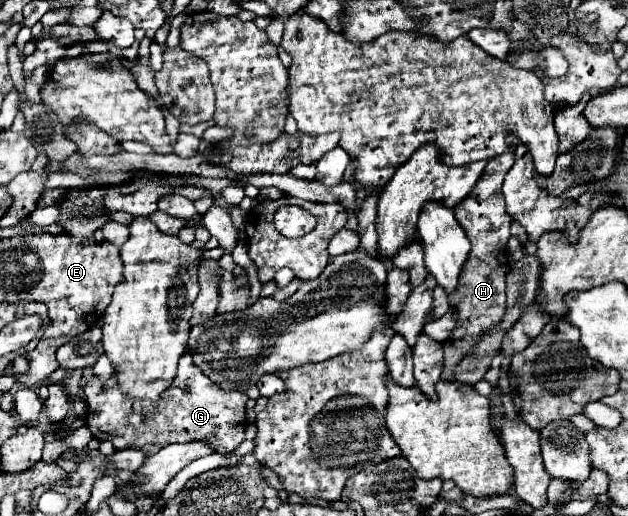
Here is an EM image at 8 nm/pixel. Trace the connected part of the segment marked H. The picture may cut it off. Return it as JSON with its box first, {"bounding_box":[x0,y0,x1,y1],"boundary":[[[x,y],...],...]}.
{"bounding_box":[443,152,515,382],"boundary":[[[505,152],[501,156],[495,156],[493,160],[487,162],[479,182],[475,184],[475,190],[457,204],[455,216],[457,222],[463,226],[467,232],[467,238],[471,240],[471,254],[465,262],[465,268],[461,272],[459,288],[449,296],[449,304],[453,310],[457,310],[457,300],[459,300],[459,320],[457,328],[451,332],[451,338],[443,342],[445,348],[445,368],[443,368],[443,380],[453,382],[453,368],[461,362],[461,358],[475,346],[475,342],[481,338],[483,330],[495,326],[501,322],[505,314],[505,274],[509,270],[509,260],[507,260],[507,240],[511,238],[509,226],[511,226],[511,216],[505,210],[501,186],[503,178],[513,166],[515,156],[513,152]]]}

